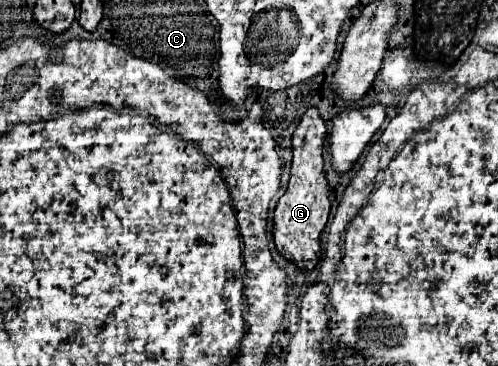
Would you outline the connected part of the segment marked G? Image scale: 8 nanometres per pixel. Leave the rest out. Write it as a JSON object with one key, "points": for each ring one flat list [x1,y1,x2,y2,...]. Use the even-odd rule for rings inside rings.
{"points":[[307,108,307,112,301,116,301,122,297,124,293,132,293,164,291,164,291,178,287,192,279,198,275,208,275,246,277,250,293,260,297,266,313,270,319,258,319,236,327,224,329,218,329,184,325,178,325,160,323,160,323,144,325,144,327,128,319,116,319,110]]}

